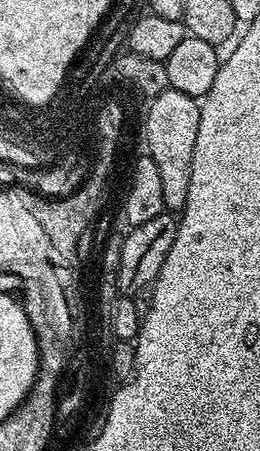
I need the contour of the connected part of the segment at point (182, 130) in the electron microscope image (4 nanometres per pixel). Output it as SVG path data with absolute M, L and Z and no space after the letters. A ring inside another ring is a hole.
M171 88L162 91L149 115L148 137L143 140L147 157L158 164L158 177L162 180L162 200L164 209L168 212L179 212L186 204L186 192L190 192L190 168L194 160L194 140L198 140L198 120L200 119L200 102L186 96L186 92L178 92Z

